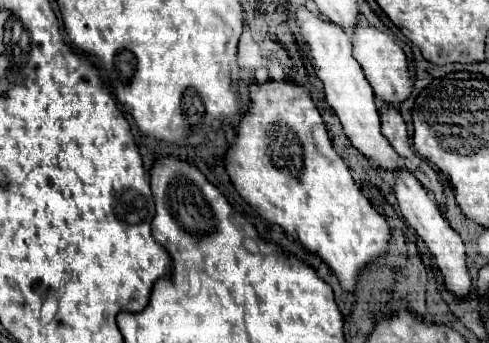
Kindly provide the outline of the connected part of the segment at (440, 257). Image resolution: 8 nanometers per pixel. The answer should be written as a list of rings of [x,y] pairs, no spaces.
[[[406,168],[396,172],[394,194],[398,198],[402,216],[418,232],[418,236],[424,240],[424,244],[432,252],[434,264],[436,264],[436,268],[440,270],[440,274],[444,278],[446,290],[450,290],[450,294],[454,294],[456,298],[466,298],[472,290],[472,278],[470,278],[468,268],[466,268],[466,252],[464,252],[464,244],[462,244],[460,234],[452,230],[452,226],[448,224],[446,218],[442,218],[442,212],[436,206],[436,202],[430,198],[430,194],[420,186],[420,182]]]

